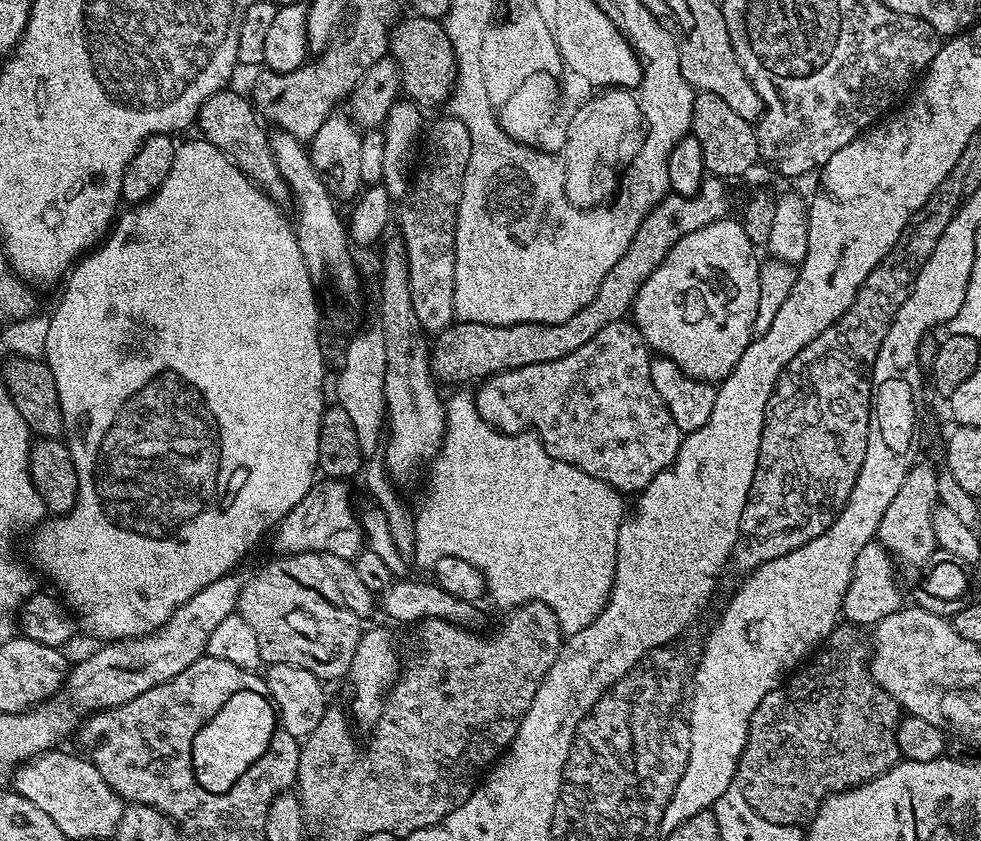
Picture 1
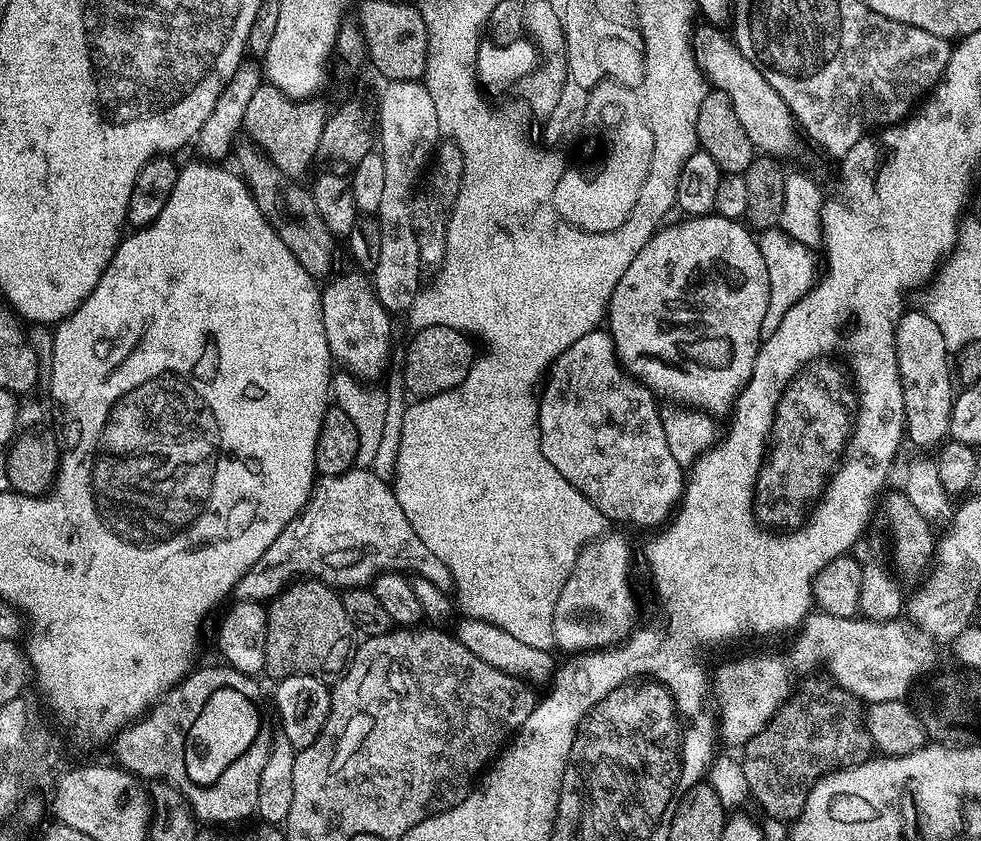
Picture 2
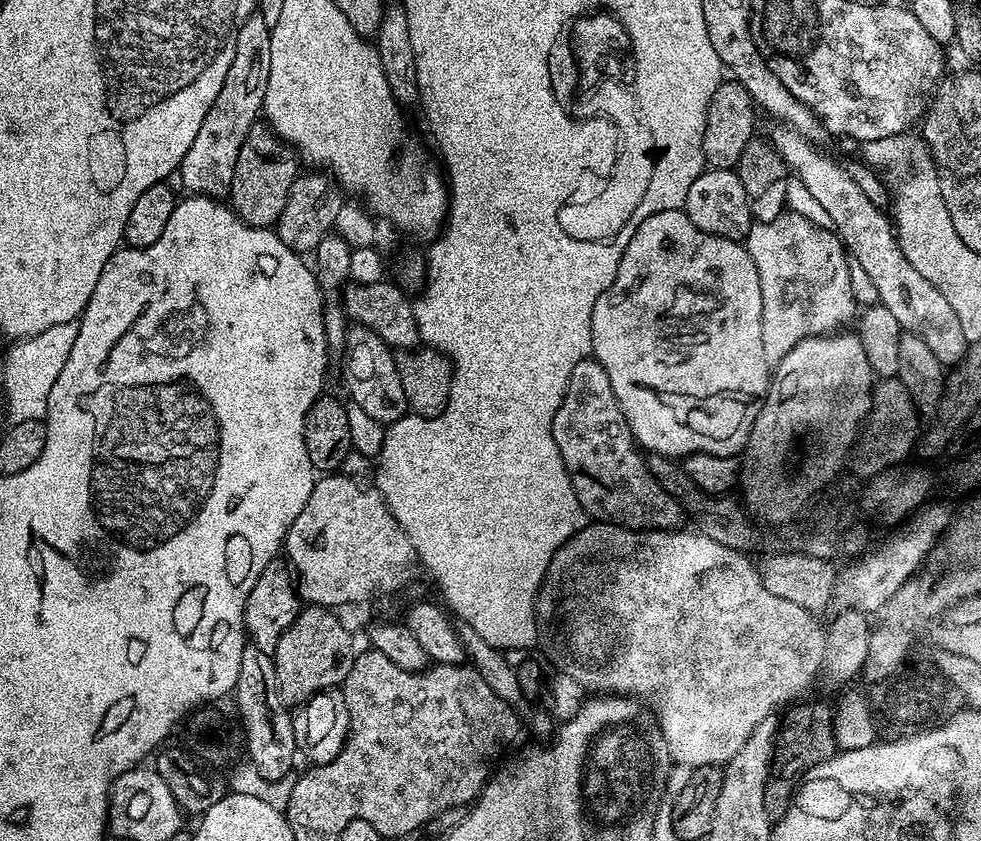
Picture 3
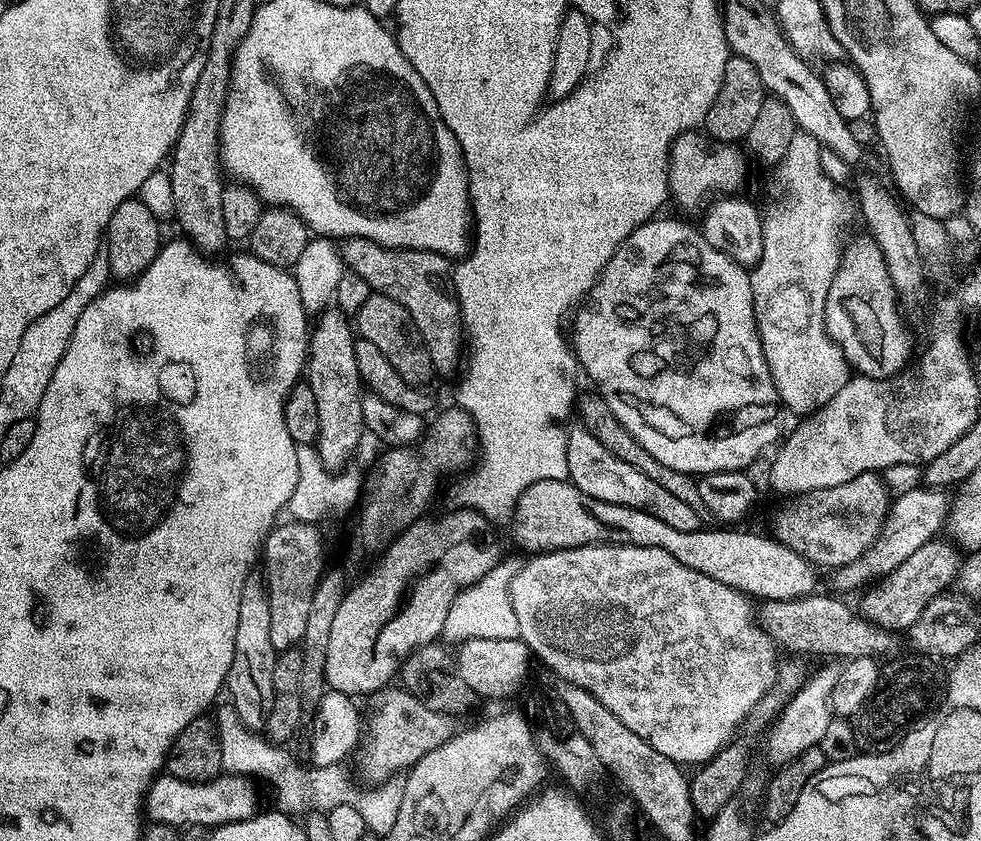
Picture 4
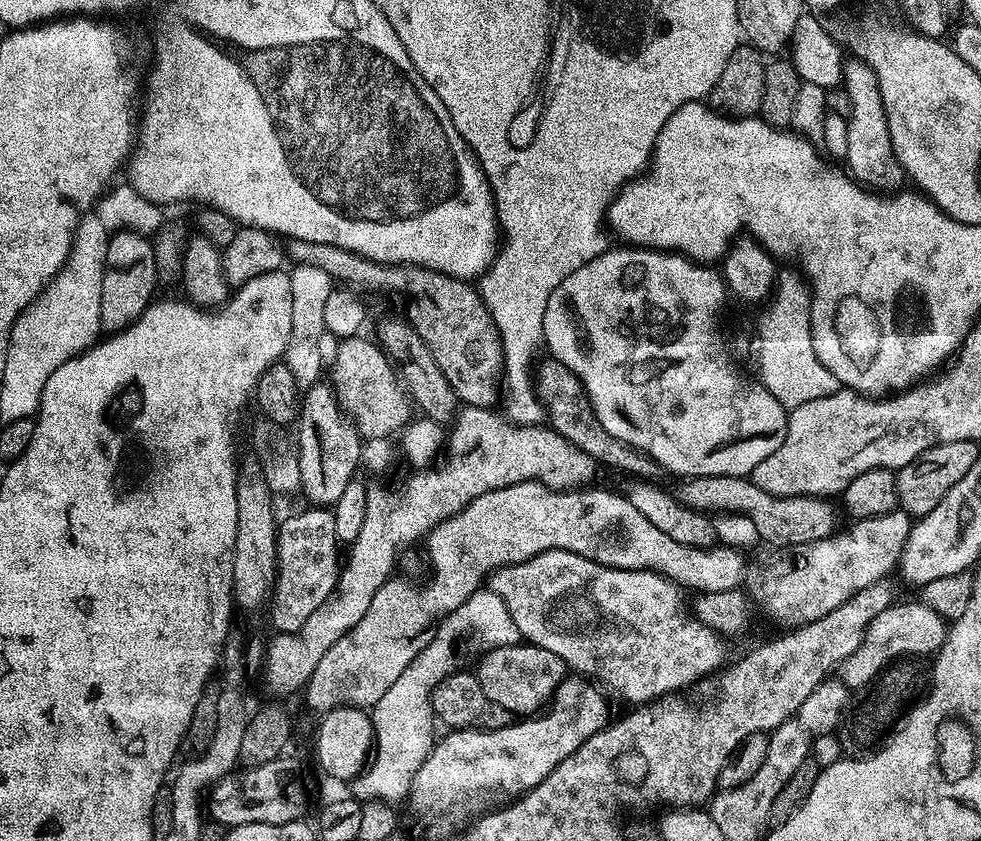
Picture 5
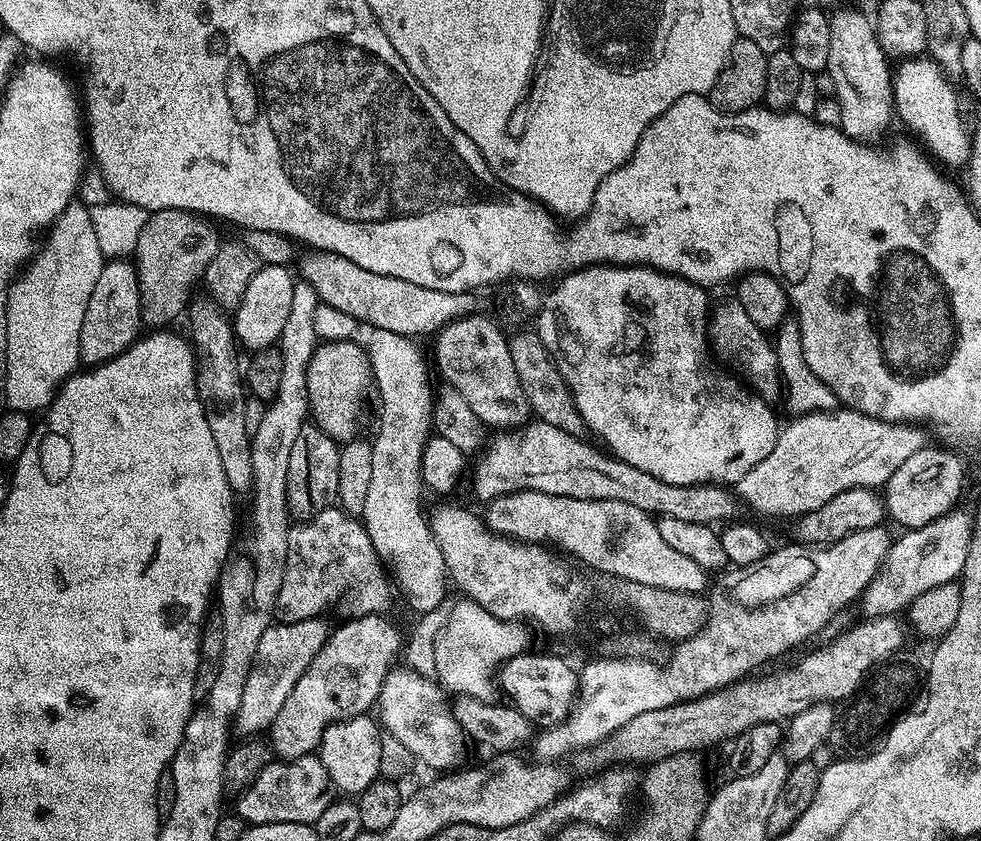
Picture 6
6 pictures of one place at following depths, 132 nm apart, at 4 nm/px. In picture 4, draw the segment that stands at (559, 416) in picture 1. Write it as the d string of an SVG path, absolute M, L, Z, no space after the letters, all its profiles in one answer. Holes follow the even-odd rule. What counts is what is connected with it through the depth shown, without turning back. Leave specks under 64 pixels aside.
M583 426L577 428L569 427L566 438L566 466L568 467L568 480L582 494L586 494L595 500L610 502L618 506L630 506L643 512L654 514L654 518L662 518L666 526L674 526L674 530L686 530L687 532L697 531L701 527L702 517L694 514L690 506L686 506L679 498L674 498L674 494L669 494L658 482L653 482L642 474L642 470L634 470L634 466L629 466L627 462L622 462L622 458L614 458L594 434Z

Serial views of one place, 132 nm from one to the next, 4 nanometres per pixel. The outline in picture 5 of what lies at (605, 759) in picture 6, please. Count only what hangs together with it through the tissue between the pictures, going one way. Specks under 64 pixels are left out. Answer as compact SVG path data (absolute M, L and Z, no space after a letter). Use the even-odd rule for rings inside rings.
M893 602L888 609L870 622L861 644L852 655L845 658L842 663L842 678L849 689L859 690L863 684L870 681L888 667L893 660L901 658L928 658L939 652L948 638L949 625L944 617L930 606L913 602L913 604L900 604Z

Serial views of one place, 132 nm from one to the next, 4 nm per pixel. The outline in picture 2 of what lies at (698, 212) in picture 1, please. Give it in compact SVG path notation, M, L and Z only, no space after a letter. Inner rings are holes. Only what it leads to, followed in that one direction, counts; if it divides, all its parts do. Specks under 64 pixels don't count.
M426 326L415 329L411 334L413 335L412 341L409 342L408 349L404 352L404 384L408 387L412 398L437 396L464 381L474 359L473 341L465 333L454 330L450 326Z

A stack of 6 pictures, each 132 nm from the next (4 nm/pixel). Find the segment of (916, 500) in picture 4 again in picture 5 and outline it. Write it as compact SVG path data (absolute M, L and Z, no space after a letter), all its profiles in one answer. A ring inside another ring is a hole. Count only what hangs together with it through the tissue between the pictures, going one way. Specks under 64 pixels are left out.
M897 508L884 515L861 518L853 524L844 534L773 555L776 557L769 562L760 580L760 596L778 619L790 618L800 624L816 621L856 592L885 579L899 565L912 525L907 512Z

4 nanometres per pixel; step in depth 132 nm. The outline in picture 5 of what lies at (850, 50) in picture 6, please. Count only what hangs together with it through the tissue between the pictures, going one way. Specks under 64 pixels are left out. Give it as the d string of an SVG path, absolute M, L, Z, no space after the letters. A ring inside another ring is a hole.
M853 59L847 63L843 70L844 81L843 89L848 90L848 104L852 107L852 117L848 120L848 133L844 136L844 156L848 159L848 168L851 179L865 189L871 190L873 193L892 192L888 194L896 194L901 191L899 189L906 184L904 175L904 167L898 162L898 158L892 149L890 142L890 128L886 126L886 112L882 106L882 96L876 85L876 76L863 64L862 61Z

